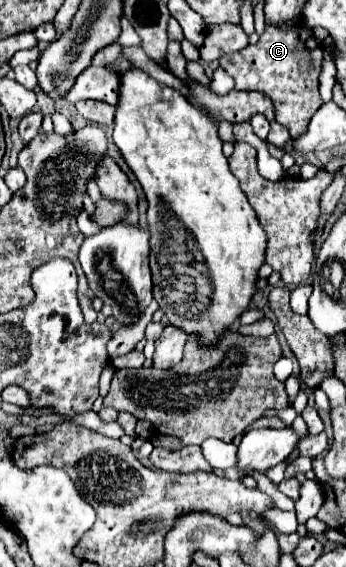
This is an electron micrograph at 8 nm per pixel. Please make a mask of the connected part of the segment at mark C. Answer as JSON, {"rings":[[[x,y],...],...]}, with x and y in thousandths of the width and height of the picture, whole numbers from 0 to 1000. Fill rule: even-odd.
{"rings":[[[873,35],[844,53],[769,46],[740,81],[711,81],[694,92],[636,102],[636,109],[659,109],[653,127],[682,141],[682,159],[751,159],[786,173],[798,183],[798,215],[821,219],[844,240],[873,236],[902,201],[936,183],[919,162],[931,88],[908,88],[913,74],[896,63],[902,56],[873,46]],[[896,74],[908,81],[884,88]]]}

